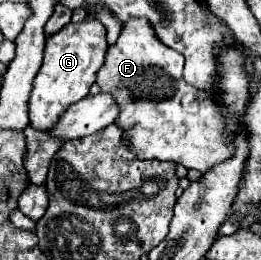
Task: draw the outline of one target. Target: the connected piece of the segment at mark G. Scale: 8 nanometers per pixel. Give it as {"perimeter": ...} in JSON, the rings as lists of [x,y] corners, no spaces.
{"perimeter":[[[93,17],[77,25],[65,25],[61,31],[47,37],[43,65],[33,79],[33,93],[29,97],[29,121],[35,129],[49,131],[71,103],[77,103],[89,93],[95,83],[95,73],[105,63],[105,51],[107,31]]]}

